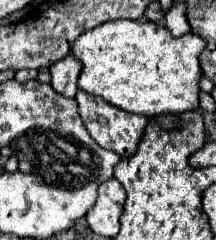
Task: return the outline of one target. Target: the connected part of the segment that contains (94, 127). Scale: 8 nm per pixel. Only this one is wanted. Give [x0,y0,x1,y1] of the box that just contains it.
[75,91,149,159]

